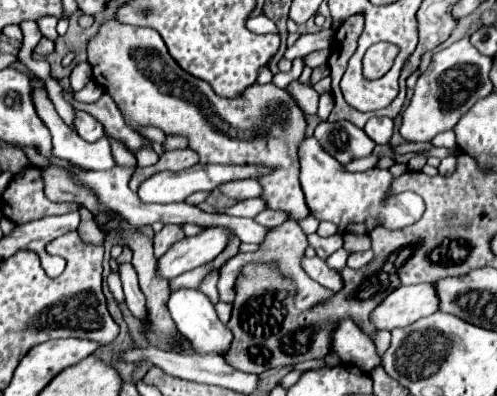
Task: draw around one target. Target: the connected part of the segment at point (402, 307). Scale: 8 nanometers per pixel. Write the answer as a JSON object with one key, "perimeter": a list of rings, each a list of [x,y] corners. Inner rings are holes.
{"perimeter":[[[414,284],[394,290],[374,312],[372,322],[378,330],[394,330],[430,316],[438,310],[438,294],[434,284]]]}

